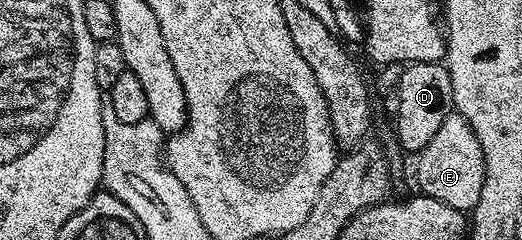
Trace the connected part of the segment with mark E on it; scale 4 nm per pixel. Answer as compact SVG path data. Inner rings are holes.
M450 113L447 119L437 128L433 140L418 151L419 163L415 166L415 178L424 195L433 200L441 200L441 204L449 204L449 208L457 208L464 212L475 209L477 200L481 200L481 186L485 184L485 156L481 152L481 144L477 144L477 136L473 128L457 113Z

